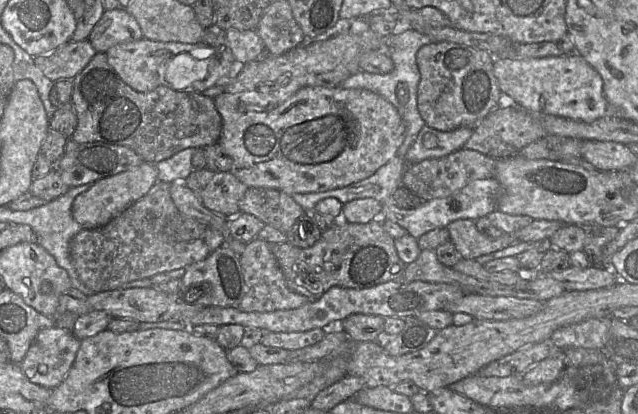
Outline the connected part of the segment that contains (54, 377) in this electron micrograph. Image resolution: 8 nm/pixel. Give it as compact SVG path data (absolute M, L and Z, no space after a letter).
M56 325L42 329L19 364L20 370L30 382L53 389L71 369L80 341L72 331Z

